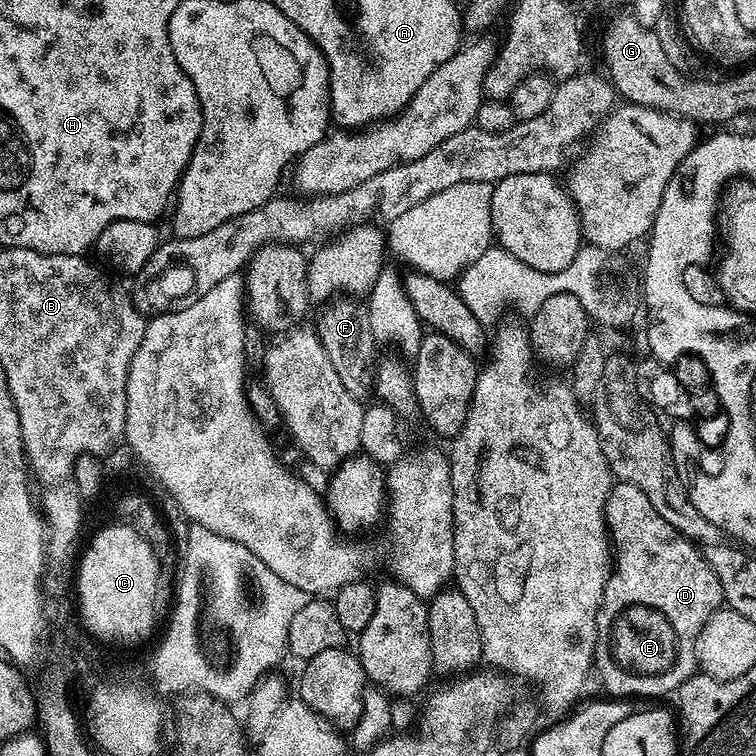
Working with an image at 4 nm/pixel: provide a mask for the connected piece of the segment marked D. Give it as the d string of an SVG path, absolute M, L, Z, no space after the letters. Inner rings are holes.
M613 483L604 503L604 521L614 549L614 563L602 600L606 600L608 612L628 602L646 602L670 616L680 638L680 658L670 670L670 694L675 693L680 684L697 671L696 639L702 626L706 626L708 619L724 604L722 582L718 582L718 574L714 574L707 555L687 536L674 530L674 526L650 506L650 498L646 498L638 486Z

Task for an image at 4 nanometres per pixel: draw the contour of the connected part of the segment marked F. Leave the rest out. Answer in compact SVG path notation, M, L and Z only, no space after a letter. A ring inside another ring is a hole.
M340 298L329 303L318 320L316 333L341 379L342 386L359 401L372 396L375 383L375 370L378 366L376 347L378 341L373 336L367 303L350 298Z

